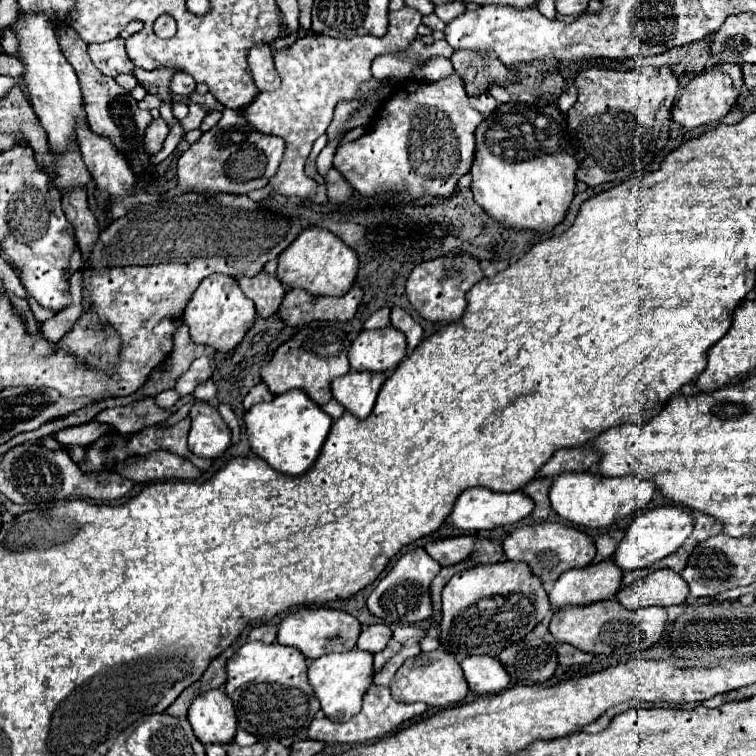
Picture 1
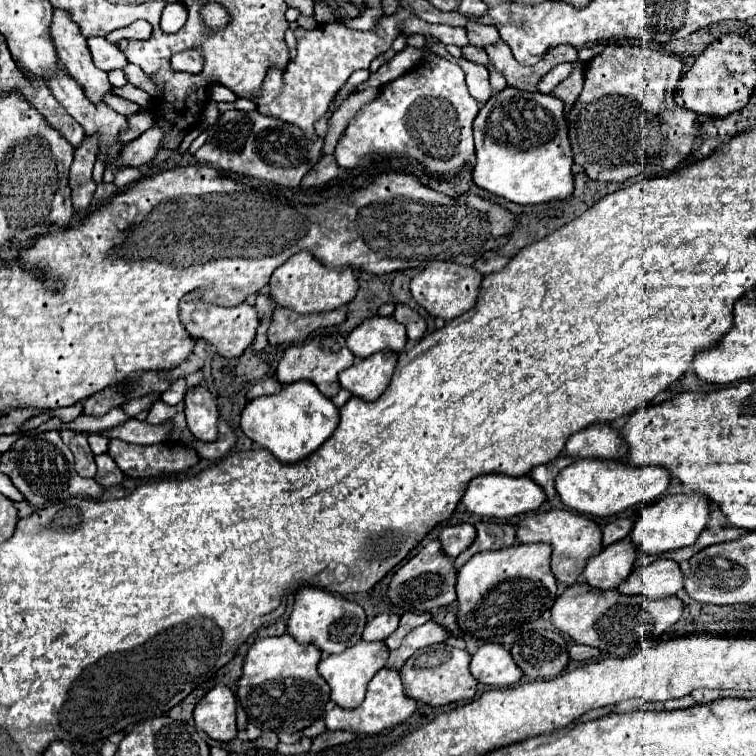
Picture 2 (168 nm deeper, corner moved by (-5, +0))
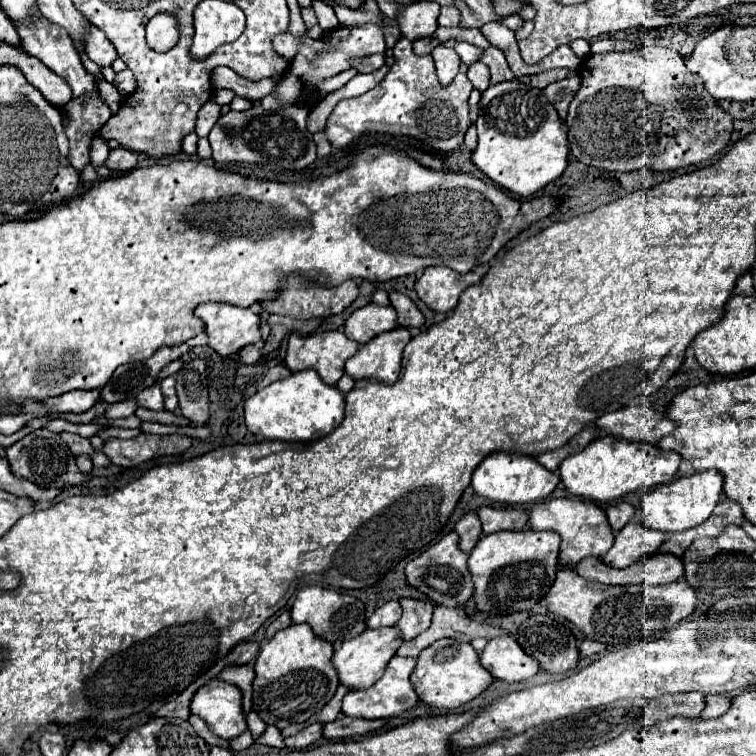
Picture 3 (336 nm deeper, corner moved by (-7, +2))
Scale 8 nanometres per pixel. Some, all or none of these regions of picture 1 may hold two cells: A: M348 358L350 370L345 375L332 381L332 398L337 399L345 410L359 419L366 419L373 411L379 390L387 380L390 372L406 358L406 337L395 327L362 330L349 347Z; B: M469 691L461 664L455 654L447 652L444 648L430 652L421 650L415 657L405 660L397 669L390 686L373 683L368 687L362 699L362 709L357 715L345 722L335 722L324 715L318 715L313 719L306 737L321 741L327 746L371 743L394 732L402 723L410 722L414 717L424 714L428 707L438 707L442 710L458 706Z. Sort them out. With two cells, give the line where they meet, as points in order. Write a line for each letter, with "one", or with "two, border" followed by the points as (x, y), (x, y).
A: two, border (350, 368), (382, 371), (388, 375)
B: two, border (390, 686), (389, 691), (391, 695), (401, 702), (419, 701), (428, 706)

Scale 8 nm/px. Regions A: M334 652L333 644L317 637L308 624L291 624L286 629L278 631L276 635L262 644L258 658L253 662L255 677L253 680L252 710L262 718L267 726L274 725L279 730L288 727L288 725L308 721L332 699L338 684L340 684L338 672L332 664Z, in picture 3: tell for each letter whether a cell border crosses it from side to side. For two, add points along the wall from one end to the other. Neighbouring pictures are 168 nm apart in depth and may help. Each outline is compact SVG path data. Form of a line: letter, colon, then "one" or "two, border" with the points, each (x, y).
A: one

